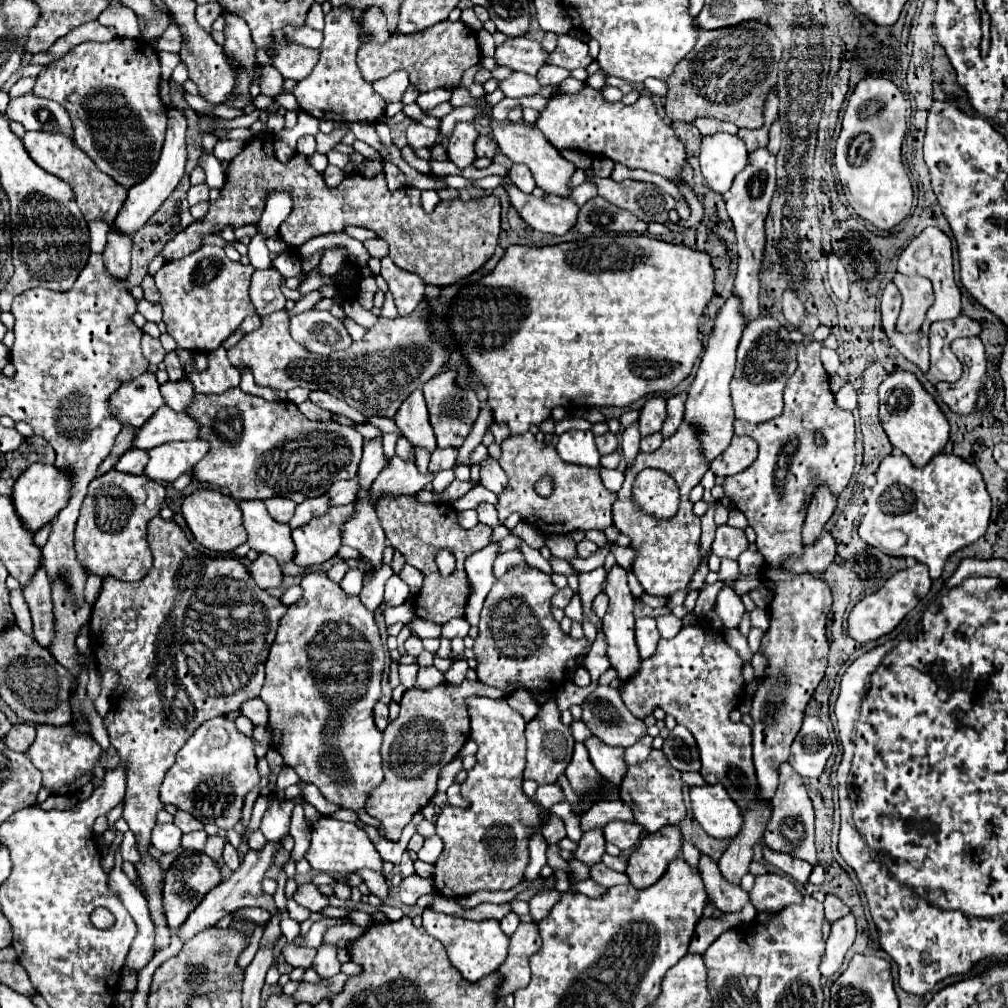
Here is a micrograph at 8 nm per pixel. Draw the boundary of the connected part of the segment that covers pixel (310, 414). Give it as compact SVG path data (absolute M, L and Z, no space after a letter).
M310 400L302 402L298 408L300 408L300 412L302 412L308 420L318 420L318 422L330 422L330 420L332 420L332 414L330 414L330 412L318 408L318 406L312 404Z

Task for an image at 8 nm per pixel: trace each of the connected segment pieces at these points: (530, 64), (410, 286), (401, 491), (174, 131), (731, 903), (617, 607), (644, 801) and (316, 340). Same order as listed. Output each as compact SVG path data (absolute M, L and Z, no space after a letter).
M508 38L504 44L500 44L496 48L494 58L500 66L506 66L506 68L536 76L536 72L546 64L548 52L536 40Z
M384 256L382 260L382 276L388 282L388 288L394 296L396 308L400 316L408 316L422 300L424 300L424 282L420 276L406 272L402 268L398 268L388 256Z
M394 458L388 468L380 472L380 476L372 484L370 500L372 506L376 506L376 500L380 496L412 496L418 490L422 490L428 482L432 482L432 474L420 474L416 464L406 462L402 458Z
M170 106L168 108L168 132L166 132L166 142L160 154L160 160L154 168L154 172L142 180L140 184L132 186L128 190L128 198L124 202L124 208L120 210L120 214L114 220L114 226L124 232L124 234L134 234L160 206L162 202L172 194L172 190L178 186L180 178L184 176L184 166L186 166L186 132L188 132L188 122L186 122L186 114L180 108Z
M708 856L700 858L700 874L716 908L720 908L722 912L740 912L744 908L744 904L748 902L748 894L740 886L728 884L720 874L718 864Z
M614 566L608 574L608 586L604 590L610 598L610 606L606 616L602 618L602 626L604 626L604 634L606 634L606 642L608 642L608 656L610 656L610 664L612 668L618 670L620 680L628 680L638 668L640 668L640 656L638 656L638 648L636 648L636 640L634 640L634 596L628 588L628 580L626 580L626 570L620 566Z
M652 750L638 770L628 770L620 784L620 800L632 808L638 824L642 824L648 832L658 832L668 824L680 824L684 820L686 806L682 798L682 786L684 782L680 778L680 770L668 764L668 758L662 750Z
M306 310L290 318L290 334L306 350L328 356L352 344L344 324L330 312Z

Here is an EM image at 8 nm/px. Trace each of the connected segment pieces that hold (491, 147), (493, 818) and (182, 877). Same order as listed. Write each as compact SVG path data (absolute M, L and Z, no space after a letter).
M480 136L476 140L476 156L486 156L486 158L494 158L496 156L496 142L490 136Z
M482 696L468 698L468 714L472 730L470 738L478 744L478 762L462 782L462 798L468 802L468 808L446 804L436 818L436 834L442 838L444 850L434 864L434 886L438 894L444 894L448 898L468 896L478 890L510 890L512 886L516 886L522 880L528 864L528 840L540 828L540 814L544 812L544 808L538 802L534 802L522 792L522 772L526 764L524 718L516 710L512 710L504 698L492 700Z
M182 850L176 856L176 860L172 862L172 866L166 870L166 876L164 876L162 898L164 898L164 914L168 920L168 928L178 930L184 924L184 920L188 918L188 914L204 898L204 894L218 884L220 884L220 870L218 870L216 862L212 862L204 852Z

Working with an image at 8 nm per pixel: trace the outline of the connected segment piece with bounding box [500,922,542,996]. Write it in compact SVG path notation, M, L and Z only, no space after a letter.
M520 922L518 930L510 938L510 952L506 962L500 966L502 986L500 996L512 994L530 982L530 956L540 950L540 934L536 924Z

